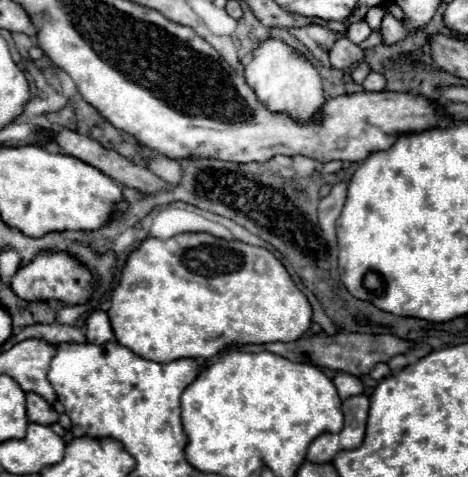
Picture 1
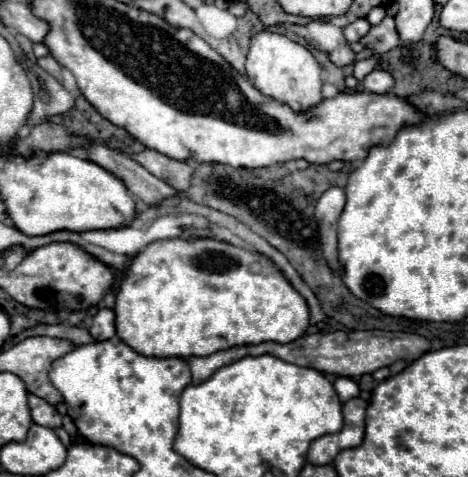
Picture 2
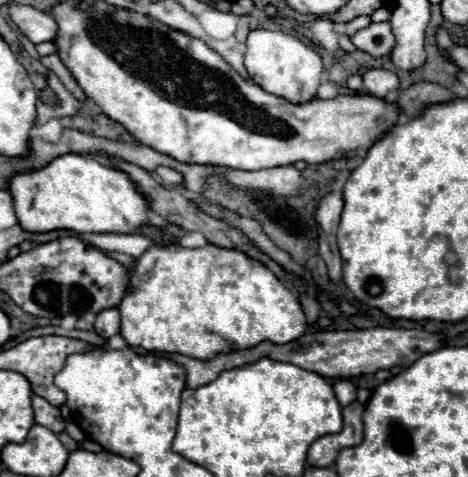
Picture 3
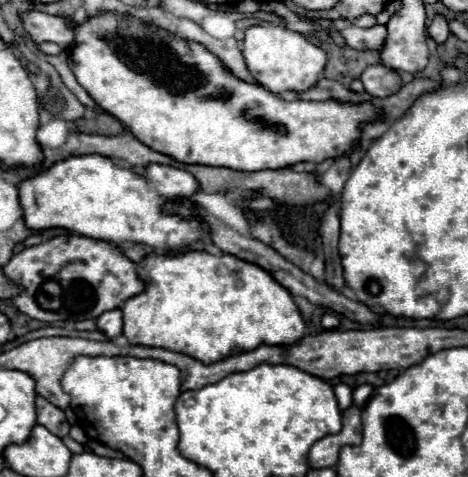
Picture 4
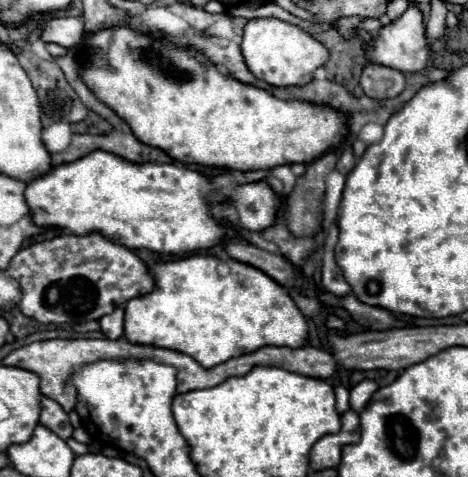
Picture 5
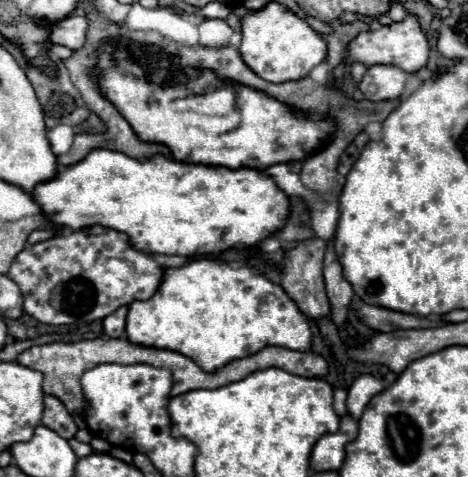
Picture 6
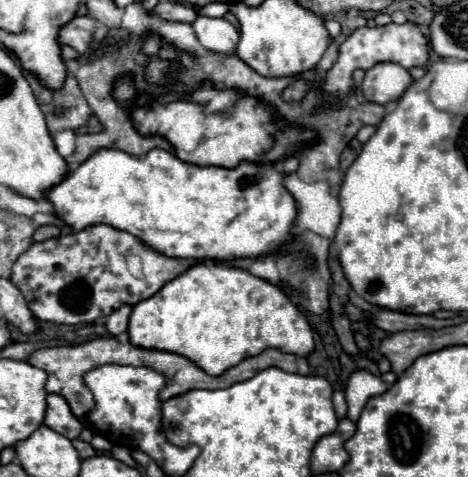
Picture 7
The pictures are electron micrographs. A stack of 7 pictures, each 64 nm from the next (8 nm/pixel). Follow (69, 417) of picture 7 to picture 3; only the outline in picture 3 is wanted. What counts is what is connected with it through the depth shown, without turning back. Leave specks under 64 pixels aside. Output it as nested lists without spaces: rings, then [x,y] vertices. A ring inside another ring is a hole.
[[[32,396],[32,408],[34,408],[34,420],[36,424],[42,424],[46,428],[50,428],[52,432],[62,432],[64,430],[64,420],[62,414],[56,406],[52,406],[50,402],[46,402],[40,396]]]

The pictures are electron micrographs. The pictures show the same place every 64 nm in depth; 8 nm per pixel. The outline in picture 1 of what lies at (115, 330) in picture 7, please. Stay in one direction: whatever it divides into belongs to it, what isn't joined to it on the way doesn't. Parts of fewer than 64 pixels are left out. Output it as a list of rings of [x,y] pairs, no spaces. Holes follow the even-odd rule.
[[[102,310],[92,312],[86,320],[86,340],[90,344],[104,344],[104,342],[112,340],[112,336],[114,336],[114,332],[110,328],[108,314]]]

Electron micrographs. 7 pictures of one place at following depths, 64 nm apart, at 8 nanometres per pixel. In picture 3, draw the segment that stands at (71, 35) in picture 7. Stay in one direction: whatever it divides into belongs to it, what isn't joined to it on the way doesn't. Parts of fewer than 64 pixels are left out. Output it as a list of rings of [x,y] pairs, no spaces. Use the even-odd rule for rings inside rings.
[[[10,2],[8,16],[18,26],[18,30],[34,44],[48,42],[56,36],[56,22],[52,20],[52,16],[48,12]]]

